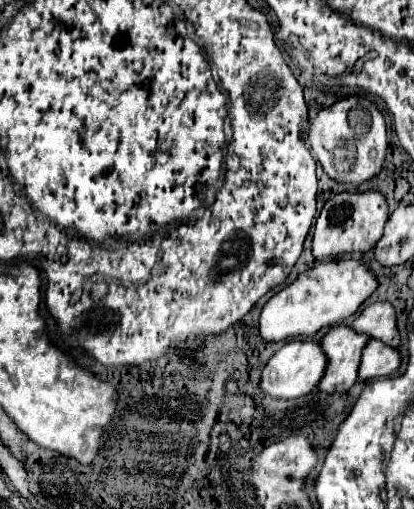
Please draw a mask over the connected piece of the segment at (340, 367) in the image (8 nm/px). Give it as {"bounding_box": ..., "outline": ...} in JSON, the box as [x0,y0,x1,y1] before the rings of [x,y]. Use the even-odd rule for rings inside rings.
{"bounding_box":[319,324,369,392],"outline":[[[339,324],[325,334],[321,346],[329,364],[323,380],[319,382],[323,392],[345,392],[355,384],[361,352],[369,340],[369,334],[359,334],[347,324]]]}

